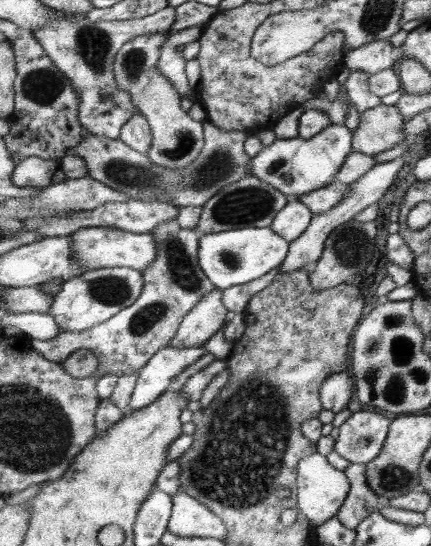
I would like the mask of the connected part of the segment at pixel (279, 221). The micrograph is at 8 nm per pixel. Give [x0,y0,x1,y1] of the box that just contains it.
[270,199,313,242]

